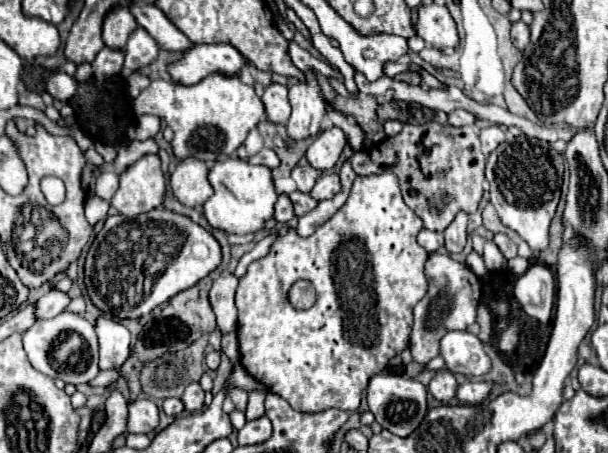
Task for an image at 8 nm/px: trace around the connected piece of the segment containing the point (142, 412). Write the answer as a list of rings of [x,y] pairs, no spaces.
[[[136,398],[128,404],[128,432],[146,434],[158,426],[158,408],[146,398]]]

